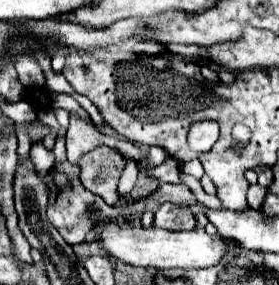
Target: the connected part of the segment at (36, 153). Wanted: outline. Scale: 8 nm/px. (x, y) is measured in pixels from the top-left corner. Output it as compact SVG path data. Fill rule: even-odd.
M34 143L32 149L30 149L30 159L36 167L36 173L38 173L38 179L44 183L46 175L50 173L50 167L54 167L54 155L52 151L44 149L42 143Z

